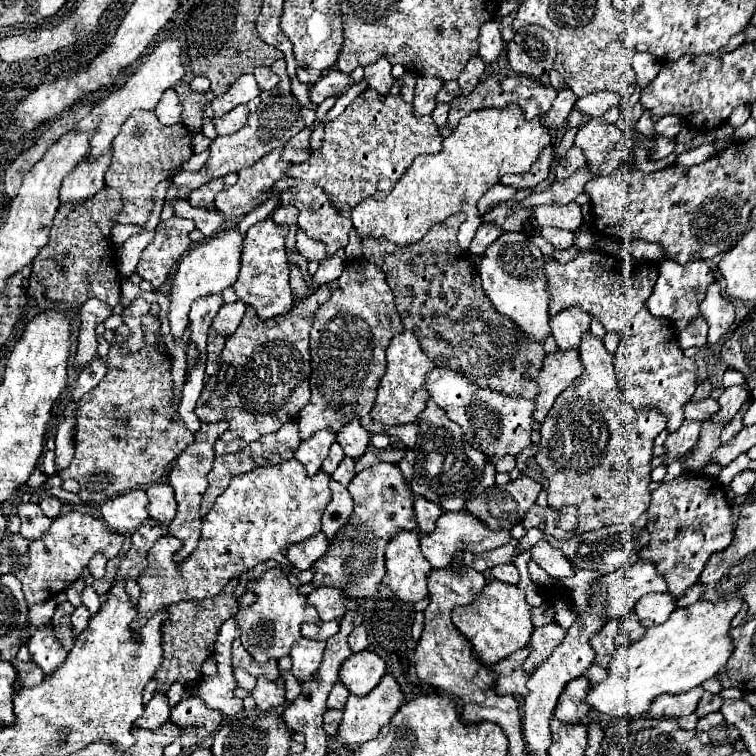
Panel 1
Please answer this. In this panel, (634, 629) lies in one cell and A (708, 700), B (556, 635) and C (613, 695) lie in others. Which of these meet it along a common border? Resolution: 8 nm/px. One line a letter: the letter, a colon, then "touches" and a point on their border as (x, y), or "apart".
A: apart
B: apart
C: touches (637, 639)

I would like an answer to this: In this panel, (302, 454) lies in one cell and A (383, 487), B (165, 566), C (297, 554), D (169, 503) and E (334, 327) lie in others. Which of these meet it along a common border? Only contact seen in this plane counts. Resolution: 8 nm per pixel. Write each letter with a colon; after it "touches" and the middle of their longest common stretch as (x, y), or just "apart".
A: apart
B: touches (304, 467)
C: apart
D: apart
E: touches (319, 431)

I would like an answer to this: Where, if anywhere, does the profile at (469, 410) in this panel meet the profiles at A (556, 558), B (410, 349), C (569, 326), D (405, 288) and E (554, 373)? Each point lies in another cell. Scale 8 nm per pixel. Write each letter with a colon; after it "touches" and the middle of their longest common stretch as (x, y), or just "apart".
A: apart
B: touches (424, 382)
C: apart
D: touches (484, 386)
E: touches (534, 410)

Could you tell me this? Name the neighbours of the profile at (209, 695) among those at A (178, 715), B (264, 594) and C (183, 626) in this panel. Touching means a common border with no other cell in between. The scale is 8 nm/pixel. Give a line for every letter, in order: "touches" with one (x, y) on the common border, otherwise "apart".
A: touches (210, 708)
B: touches (238, 627)
C: touches (219, 631)

